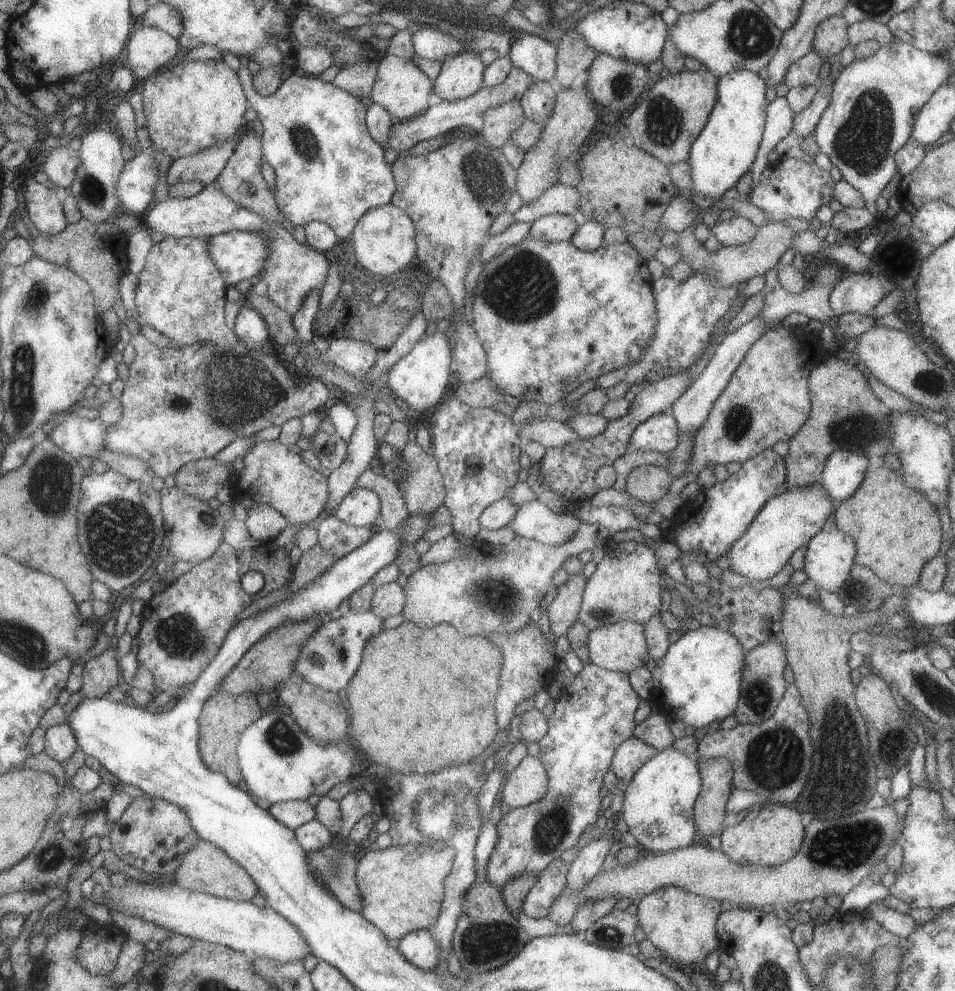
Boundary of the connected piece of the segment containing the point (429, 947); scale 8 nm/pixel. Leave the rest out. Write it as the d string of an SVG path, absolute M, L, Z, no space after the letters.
M417 929L403 935L396 949L408 963L421 970L433 971L438 965L440 950L427 929Z

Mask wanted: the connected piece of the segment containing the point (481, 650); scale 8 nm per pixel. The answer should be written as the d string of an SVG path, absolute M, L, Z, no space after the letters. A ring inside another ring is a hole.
M404 620L395 628L382 629L377 636L371 637L365 643L359 666L345 688L349 703L348 713L351 713L349 740L365 754L370 763L382 764L383 767L404 775L436 773L445 767L468 763L471 759L482 754L498 731L495 723L494 702L500 685L501 663L502 654L499 652L499 648L495 648L487 638L483 638L483 636L459 636L449 624L437 624L433 628L419 628L412 622Z

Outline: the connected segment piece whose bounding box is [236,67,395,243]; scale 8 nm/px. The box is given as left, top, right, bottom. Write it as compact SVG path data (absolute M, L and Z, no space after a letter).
M239 67L236 73L240 78L243 94L248 100L248 106L251 106L256 112L255 125L258 128L259 139L262 146L262 160L267 162L274 170L276 178L274 180L274 201L283 218L289 220L294 227L299 225L304 227L308 222L321 220L334 230L335 236L339 239L340 243L342 243L345 238L347 239L349 234L352 234L356 220L359 220L359 217L364 212L367 212L370 208L375 208L390 202L393 191L395 190L395 181L390 169L390 164L385 161L385 156L383 156L384 149L380 144L377 144L368 133L365 120L366 107L363 106L360 99L345 92L343 89L337 88L333 83L321 81L319 77L309 75L295 76L295 74L291 74L287 76L285 80L281 81L272 95L262 97L253 89L251 76L249 76L247 68Z

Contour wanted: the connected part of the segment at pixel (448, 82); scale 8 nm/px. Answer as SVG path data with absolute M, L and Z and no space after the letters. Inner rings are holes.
M471 50L447 57L432 81L433 92L442 101L456 101L481 93L484 67L480 55Z

